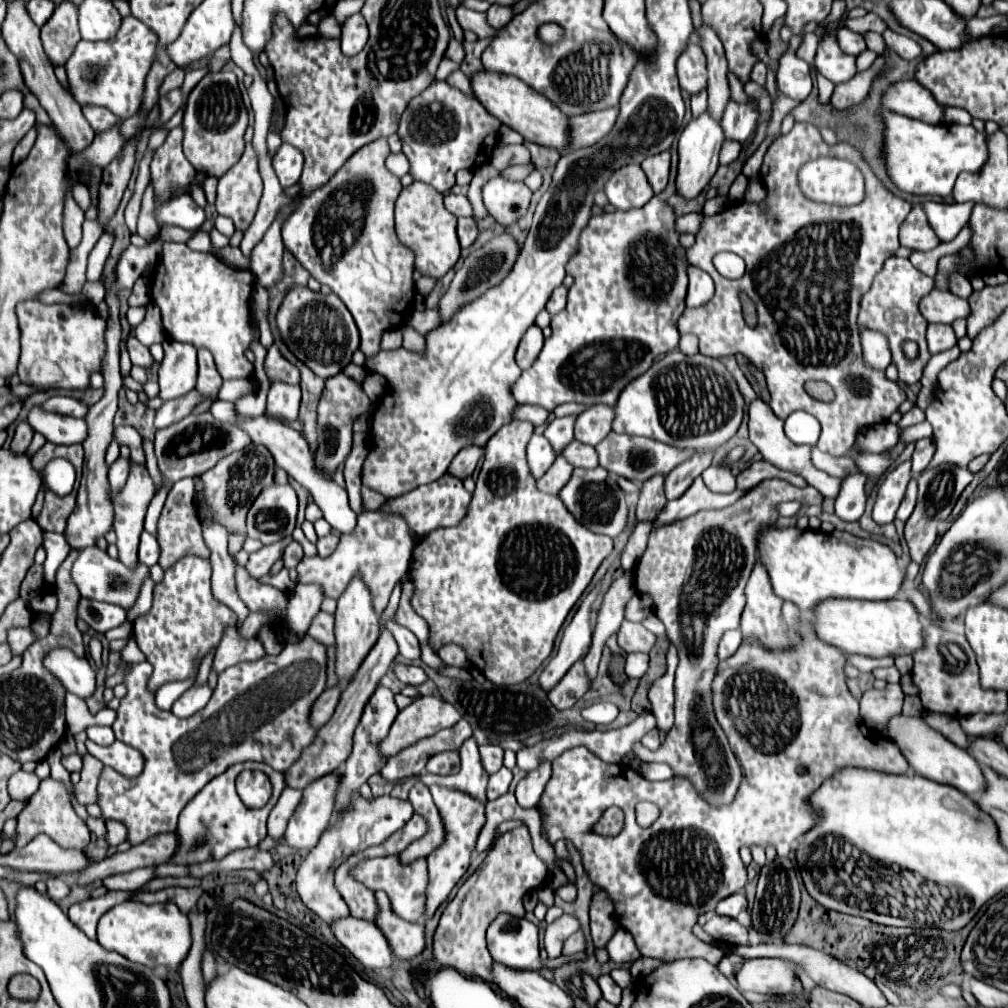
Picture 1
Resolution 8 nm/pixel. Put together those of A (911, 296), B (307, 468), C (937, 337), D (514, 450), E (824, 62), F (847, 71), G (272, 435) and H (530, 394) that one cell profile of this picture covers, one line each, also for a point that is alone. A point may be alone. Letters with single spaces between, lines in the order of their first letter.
A
B G
C
D
E F
H

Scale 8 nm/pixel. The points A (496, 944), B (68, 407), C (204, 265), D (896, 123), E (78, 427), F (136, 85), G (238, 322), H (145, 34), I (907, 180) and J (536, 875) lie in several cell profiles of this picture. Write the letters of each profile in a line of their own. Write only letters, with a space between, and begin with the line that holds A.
A
B
C G
D I
E
F H
J

